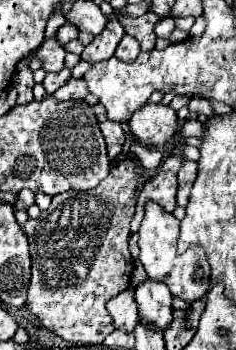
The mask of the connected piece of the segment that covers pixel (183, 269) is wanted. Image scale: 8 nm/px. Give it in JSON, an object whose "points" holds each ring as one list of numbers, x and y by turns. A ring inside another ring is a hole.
{"points":[[146,201,144,207,144,219,138,229,138,247,140,247,140,261,148,273,148,277,156,281,164,281,172,295,182,297,186,303,192,303,196,299,202,299,202,295,208,291,208,261,202,249,188,249,184,253,178,251,176,241,178,241,178,231,180,231,180,221,174,217,174,213,164,213,160,205,154,201],[202,265,204,267,204,283,194,281,194,267]]}

